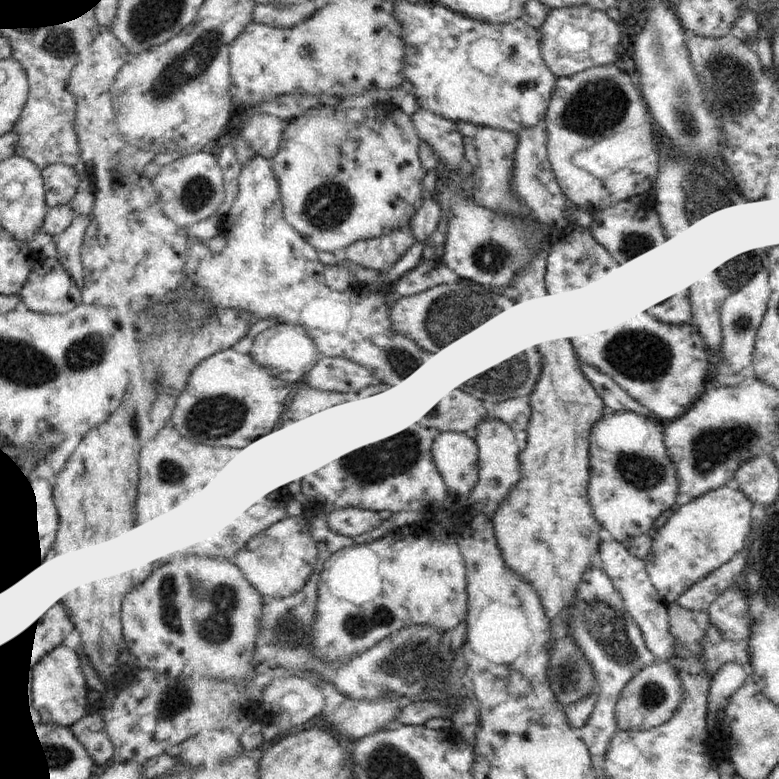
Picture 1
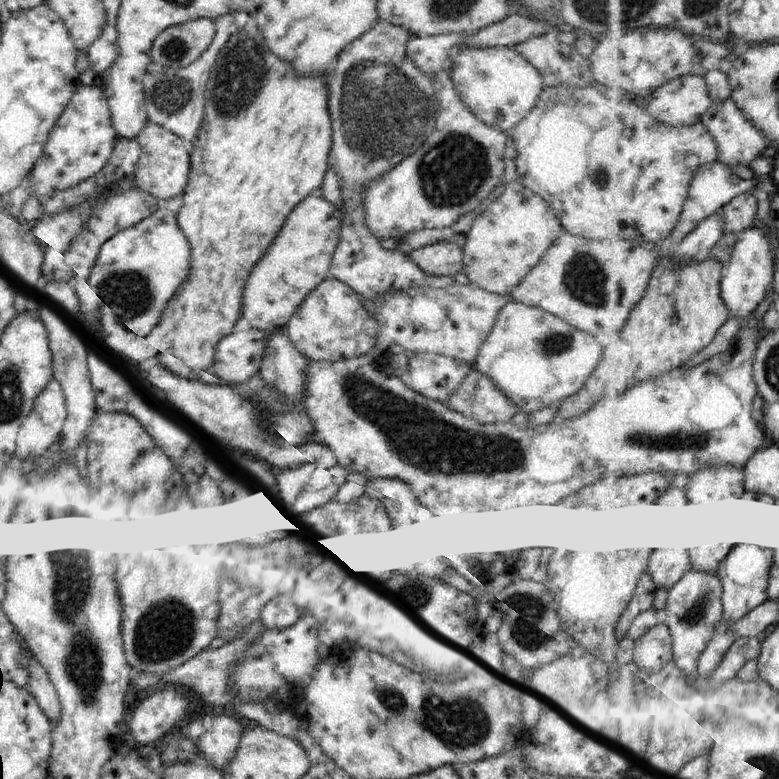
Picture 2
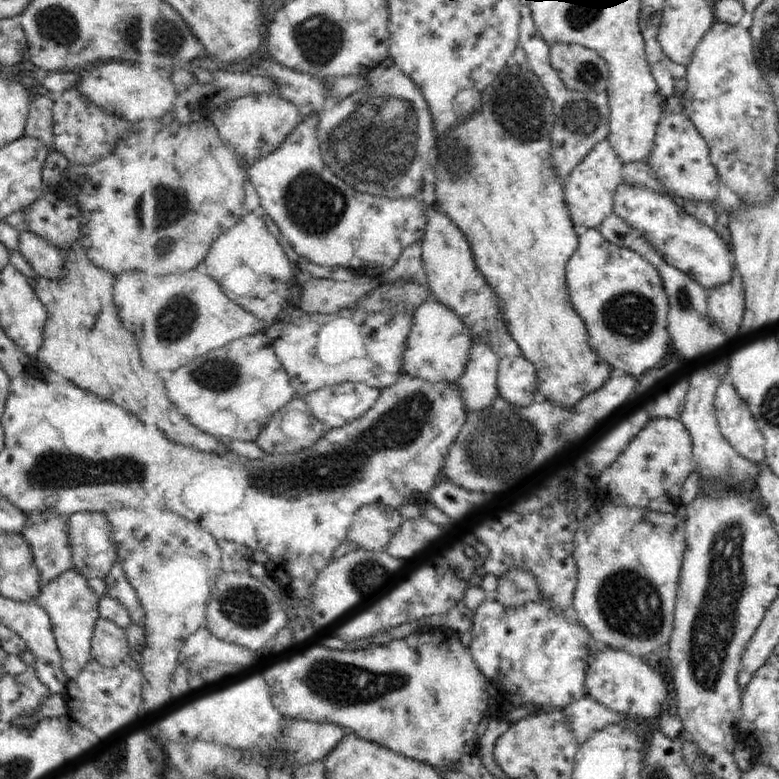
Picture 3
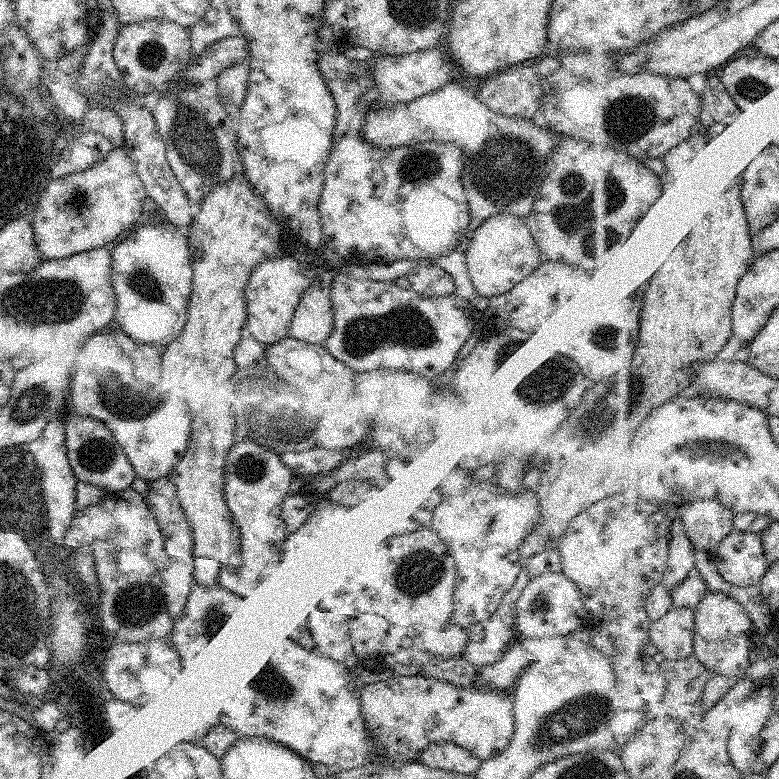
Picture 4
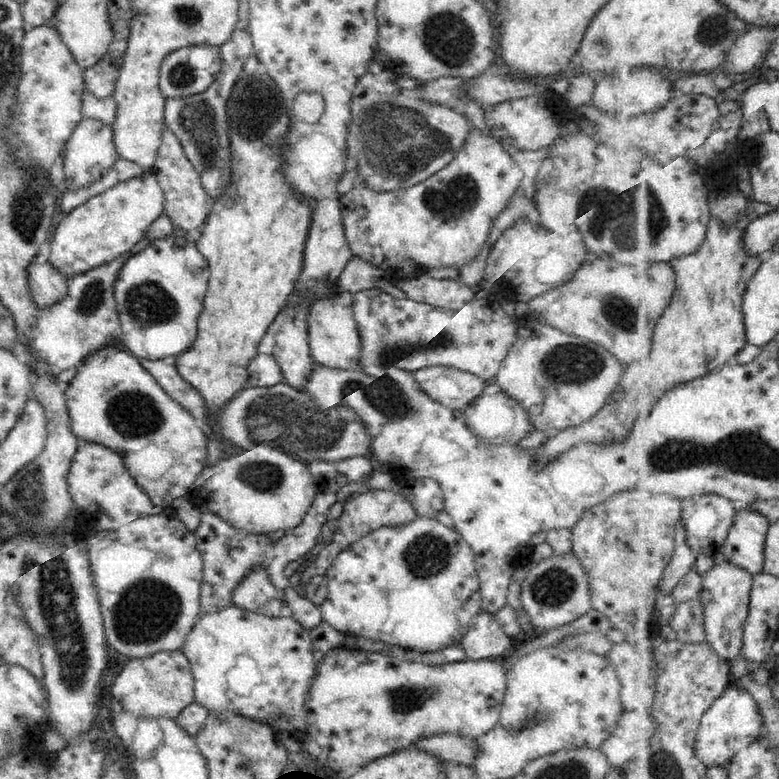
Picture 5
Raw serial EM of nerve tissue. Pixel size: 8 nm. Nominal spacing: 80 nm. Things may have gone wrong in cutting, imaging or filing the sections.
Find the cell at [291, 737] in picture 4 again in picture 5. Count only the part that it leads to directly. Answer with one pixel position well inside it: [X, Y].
[258, 666]

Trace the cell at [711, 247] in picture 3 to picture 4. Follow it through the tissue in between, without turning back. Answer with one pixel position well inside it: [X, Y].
[88, 210]

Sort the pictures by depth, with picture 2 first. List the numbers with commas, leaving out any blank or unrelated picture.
2, 3, 5, 1, 4

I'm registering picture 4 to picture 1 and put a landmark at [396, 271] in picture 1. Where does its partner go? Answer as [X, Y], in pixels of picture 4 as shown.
[337, 474]

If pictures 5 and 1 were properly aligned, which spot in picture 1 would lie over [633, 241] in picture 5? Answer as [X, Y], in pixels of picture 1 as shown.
[190, 586]

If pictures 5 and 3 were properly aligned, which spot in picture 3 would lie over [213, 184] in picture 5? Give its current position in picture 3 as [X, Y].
[560, 184]

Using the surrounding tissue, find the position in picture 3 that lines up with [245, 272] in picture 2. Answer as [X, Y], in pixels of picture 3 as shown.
[512, 295]

